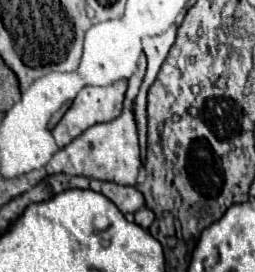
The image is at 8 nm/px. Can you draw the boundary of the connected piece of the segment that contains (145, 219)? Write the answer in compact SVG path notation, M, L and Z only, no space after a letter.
M140 208L136 214L134 214L134 220L138 226L142 228L150 228L150 224L154 222L154 212L150 208Z

